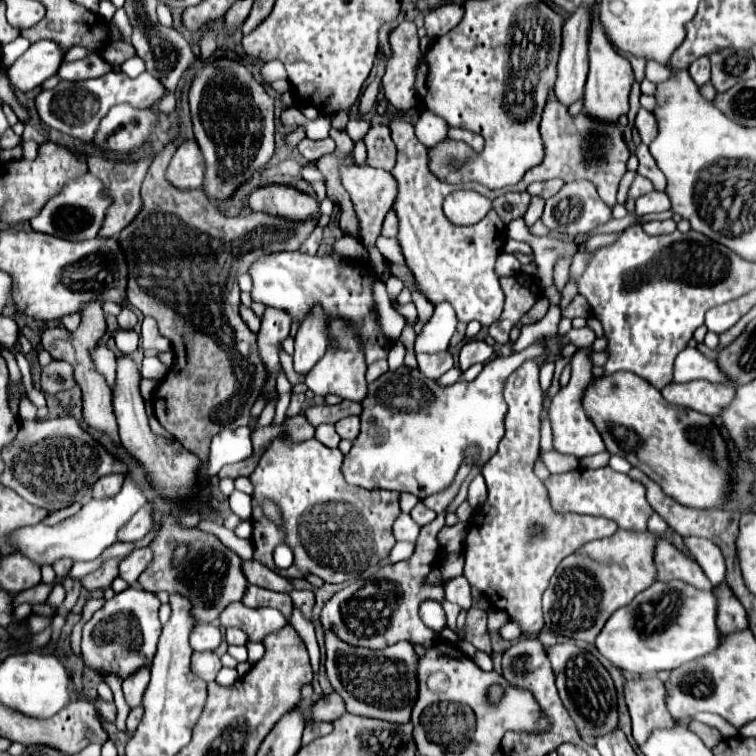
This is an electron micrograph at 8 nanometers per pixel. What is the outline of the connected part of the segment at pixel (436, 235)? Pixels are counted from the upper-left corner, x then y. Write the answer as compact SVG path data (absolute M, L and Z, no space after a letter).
M407 120L389 122L393 142L397 146L397 164L391 174L397 180L397 198L393 210L399 218L399 244L407 266L415 274L415 280L425 298L437 306L449 302L459 322L481 322L483 328L493 324L503 310L503 290L499 278L493 272L495 260L501 254L507 238L507 226L497 212L489 212L481 222L473 226L455 226L443 214L443 200L455 190L477 190L487 198L497 198L501 190L489 190L481 184L445 184L439 182L427 168L427 148L415 136L413 124Z

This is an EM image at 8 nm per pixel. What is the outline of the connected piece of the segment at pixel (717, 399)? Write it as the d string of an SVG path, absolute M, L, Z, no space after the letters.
M691 380L685 384L667 384L661 394L669 404L691 408L707 416L719 416L735 398L735 388L717 386L707 380Z

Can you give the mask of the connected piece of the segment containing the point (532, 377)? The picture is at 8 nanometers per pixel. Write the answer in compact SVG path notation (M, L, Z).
M525 360L509 376L505 384L505 400L509 404L505 436L499 442L495 456L483 466L489 498L469 520L463 550L463 576L471 586L477 586L495 608L505 610L513 622L519 622L523 634L539 634L543 628L541 598L559 562L583 544L611 536L617 530L617 524L597 516L555 514L549 504L547 488L533 474L533 464L539 456L541 426L541 386L535 360Z

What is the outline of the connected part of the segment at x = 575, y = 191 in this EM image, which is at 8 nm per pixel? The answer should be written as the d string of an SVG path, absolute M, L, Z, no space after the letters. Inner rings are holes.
M575 180L575 182L567 182L553 198L545 202L545 212L541 216L541 222L549 230L555 230L559 234L577 236L581 232L591 232L593 228L609 222L611 218L613 218L611 208L599 198L599 194L595 192L595 186L587 180Z

